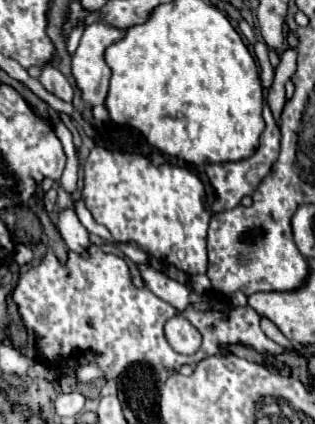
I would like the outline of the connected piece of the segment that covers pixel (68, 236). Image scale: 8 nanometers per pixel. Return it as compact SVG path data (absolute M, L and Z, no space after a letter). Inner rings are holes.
M63 209L59 213L59 219L57 219L55 225L57 225L63 241L67 243L67 247L71 251L83 253L83 249L87 249L87 245L89 245L89 233L81 225L81 221L77 219L77 215L75 215L73 209Z

